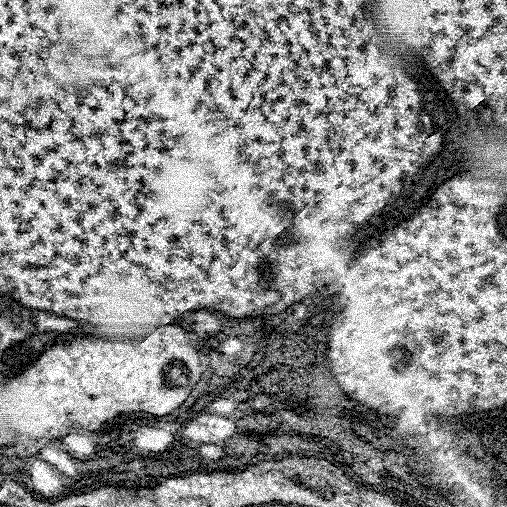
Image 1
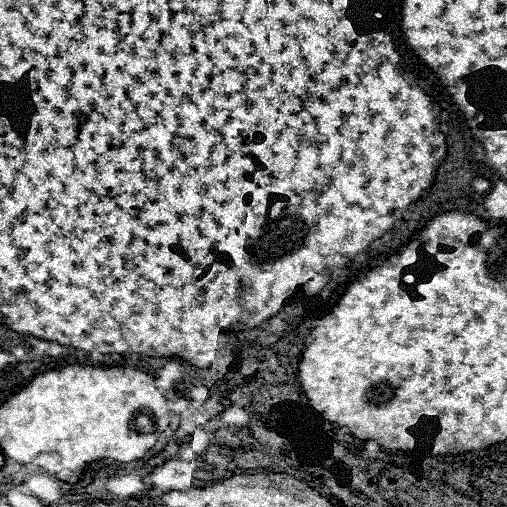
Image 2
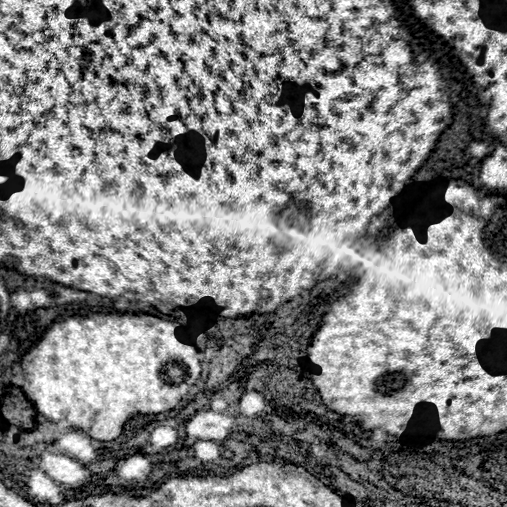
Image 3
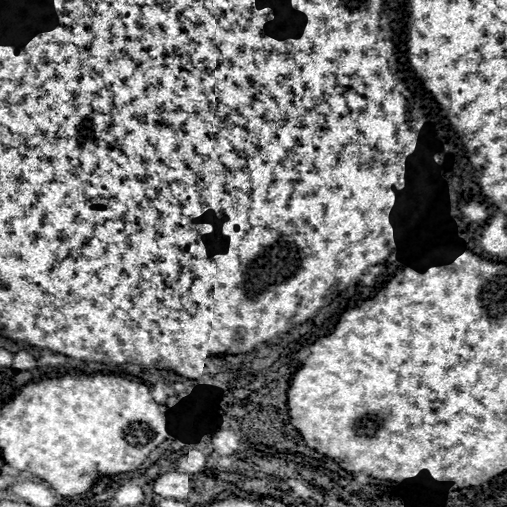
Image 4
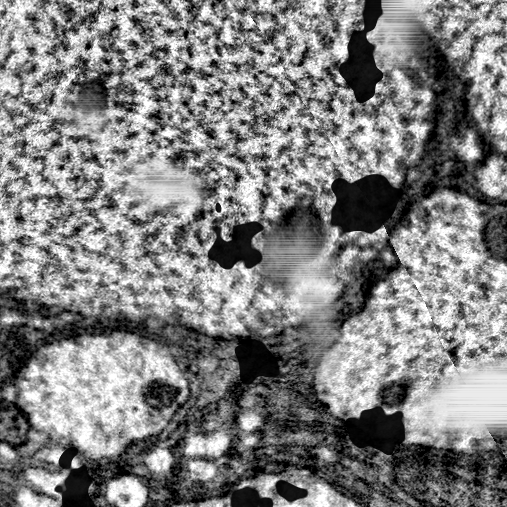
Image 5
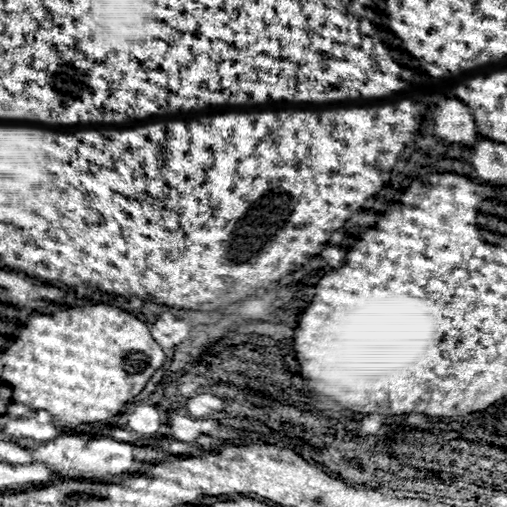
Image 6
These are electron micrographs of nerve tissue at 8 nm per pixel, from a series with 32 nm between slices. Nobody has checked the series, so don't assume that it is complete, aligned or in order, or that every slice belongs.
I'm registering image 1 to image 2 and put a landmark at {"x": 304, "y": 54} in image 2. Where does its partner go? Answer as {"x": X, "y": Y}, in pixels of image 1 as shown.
{"x": 287, "y": 41}

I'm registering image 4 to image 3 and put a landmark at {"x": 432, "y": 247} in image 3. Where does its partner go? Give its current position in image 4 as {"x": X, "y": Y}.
{"x": 426, "y": 299}

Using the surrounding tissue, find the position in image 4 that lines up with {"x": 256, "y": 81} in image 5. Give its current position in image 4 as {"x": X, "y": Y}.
{"x": 253, "y": 102}

